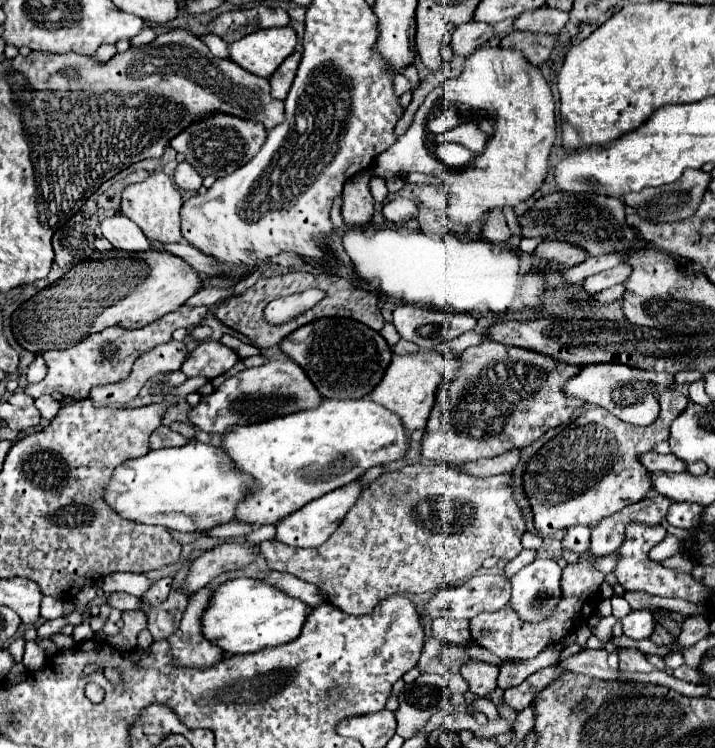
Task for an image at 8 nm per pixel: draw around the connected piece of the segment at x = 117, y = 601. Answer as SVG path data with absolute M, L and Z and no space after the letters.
M126 592L108 594L106 600L110 602L112 608L118 608L118 610L140 610L140 598L132 596L132 594L126 594Z

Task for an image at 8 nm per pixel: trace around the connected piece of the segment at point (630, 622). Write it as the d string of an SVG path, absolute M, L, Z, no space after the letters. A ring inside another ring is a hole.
M634 610L622 620L622 630L624 630L624 636L632 640L646 640L650 638L654 624L656 620L650 610Z

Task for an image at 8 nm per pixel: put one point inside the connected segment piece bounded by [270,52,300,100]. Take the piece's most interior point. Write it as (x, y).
(281, 80)

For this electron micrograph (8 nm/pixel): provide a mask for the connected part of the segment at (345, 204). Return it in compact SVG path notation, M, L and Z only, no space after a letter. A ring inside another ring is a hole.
M358 174L347 180L342 192L343 221L350 227L364 226L372 220L374 198L370 194L370 174Z

